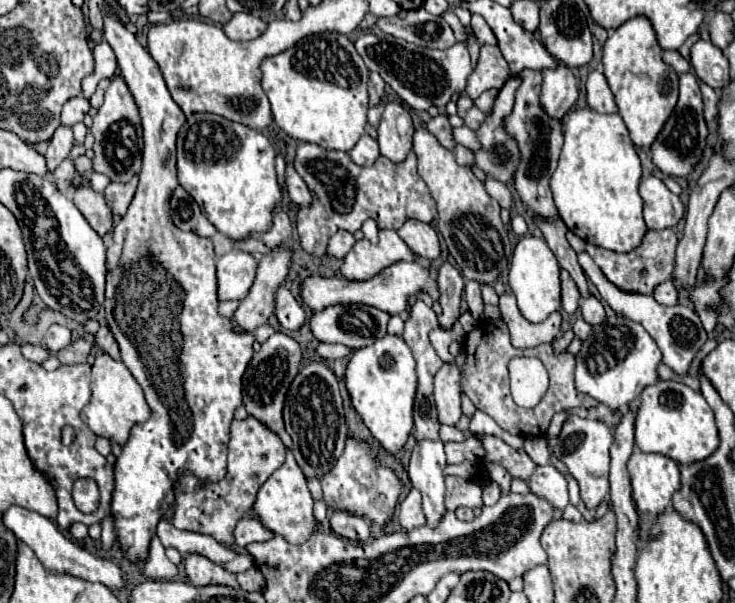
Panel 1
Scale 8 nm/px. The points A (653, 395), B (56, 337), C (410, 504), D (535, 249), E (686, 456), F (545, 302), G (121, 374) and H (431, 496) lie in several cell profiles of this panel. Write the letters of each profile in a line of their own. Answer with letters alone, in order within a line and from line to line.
A E
B
C
D F
G
H

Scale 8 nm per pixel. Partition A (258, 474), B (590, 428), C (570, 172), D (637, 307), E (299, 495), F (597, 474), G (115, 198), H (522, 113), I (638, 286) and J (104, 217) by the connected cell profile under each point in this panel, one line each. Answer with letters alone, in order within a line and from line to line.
A
B F
C
D
E
G
H
I
J

